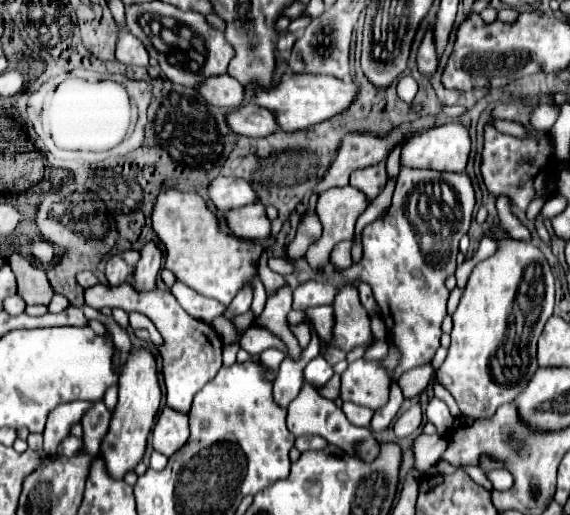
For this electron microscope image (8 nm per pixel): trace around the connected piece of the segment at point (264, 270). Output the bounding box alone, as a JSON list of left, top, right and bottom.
[259,258,287,296]

